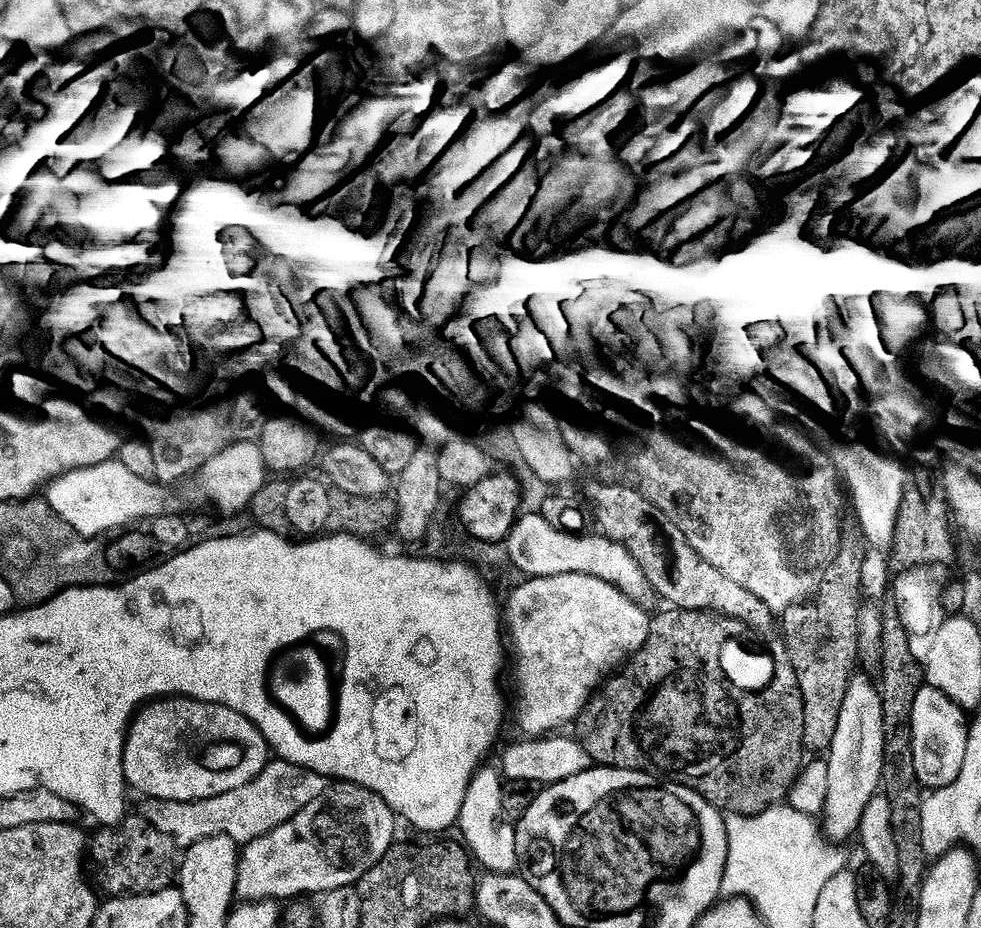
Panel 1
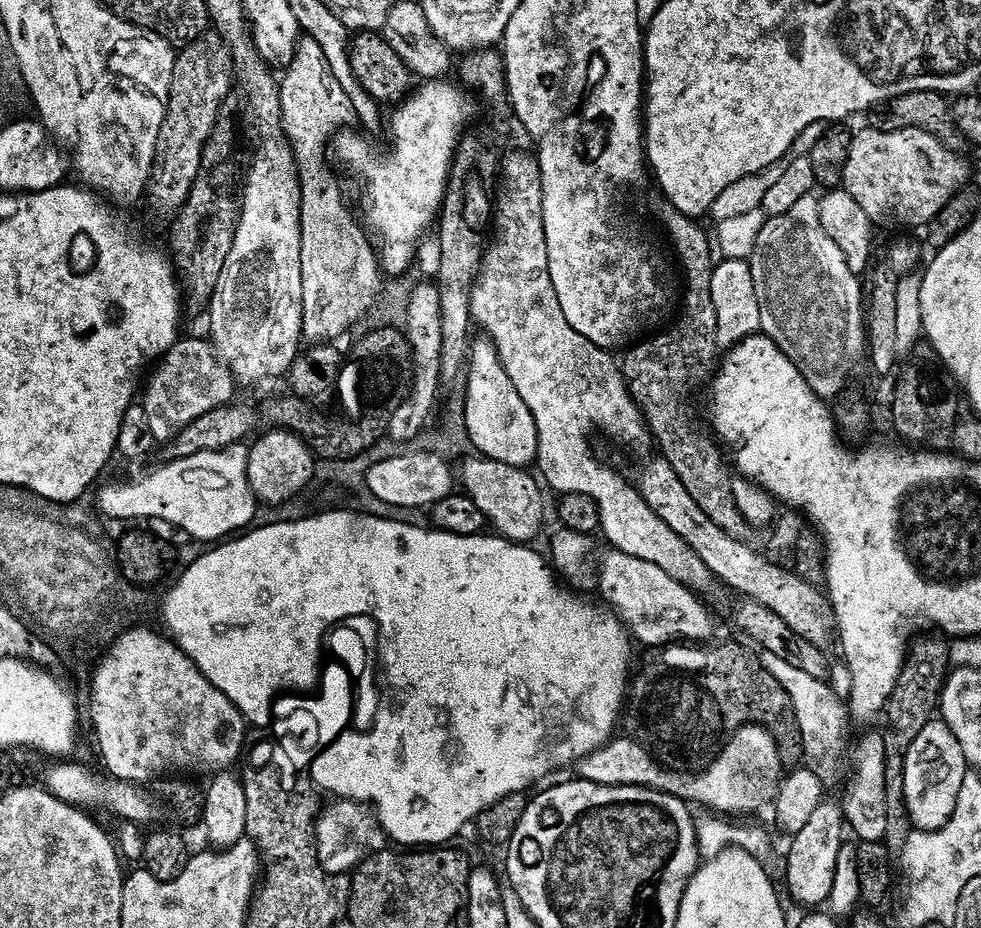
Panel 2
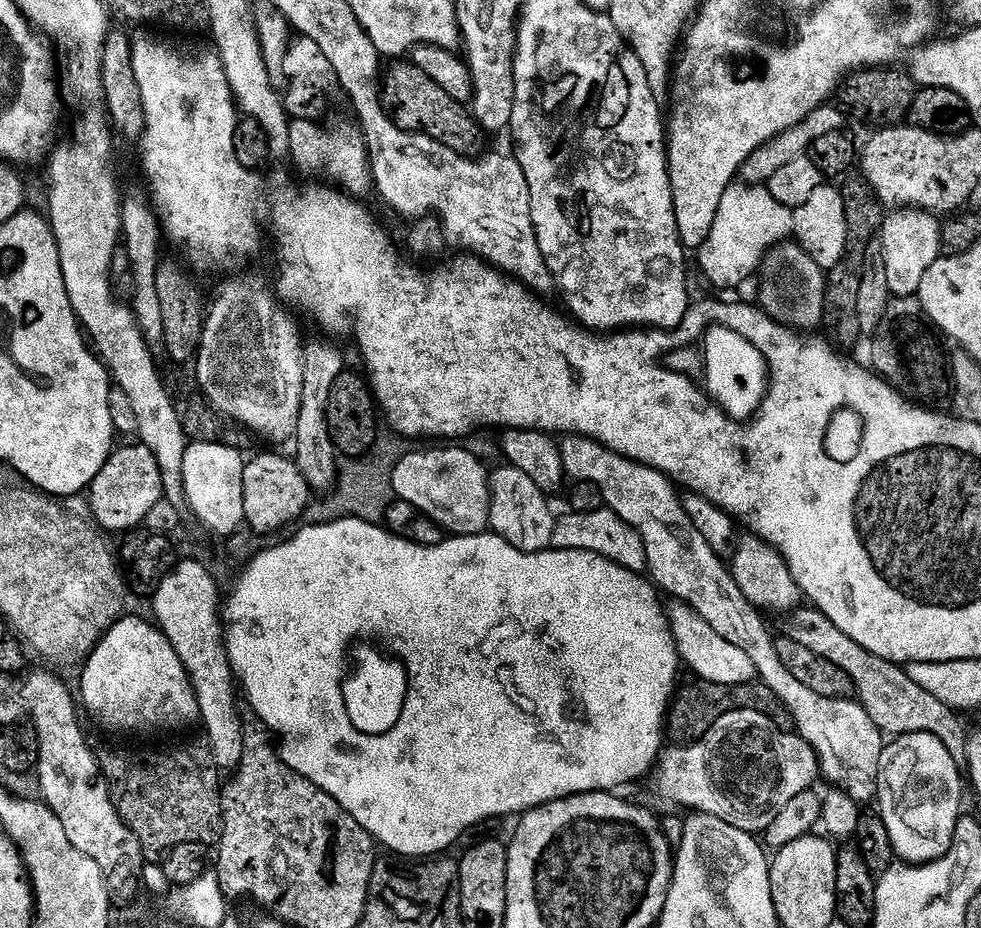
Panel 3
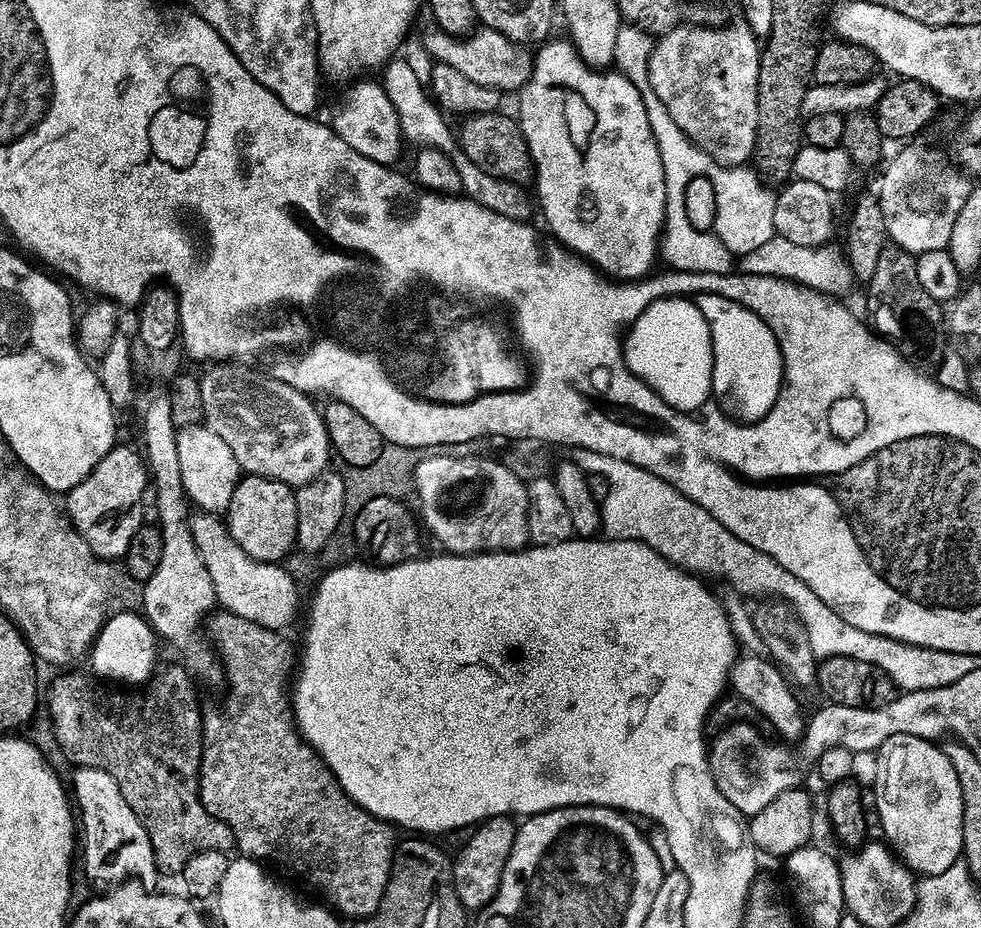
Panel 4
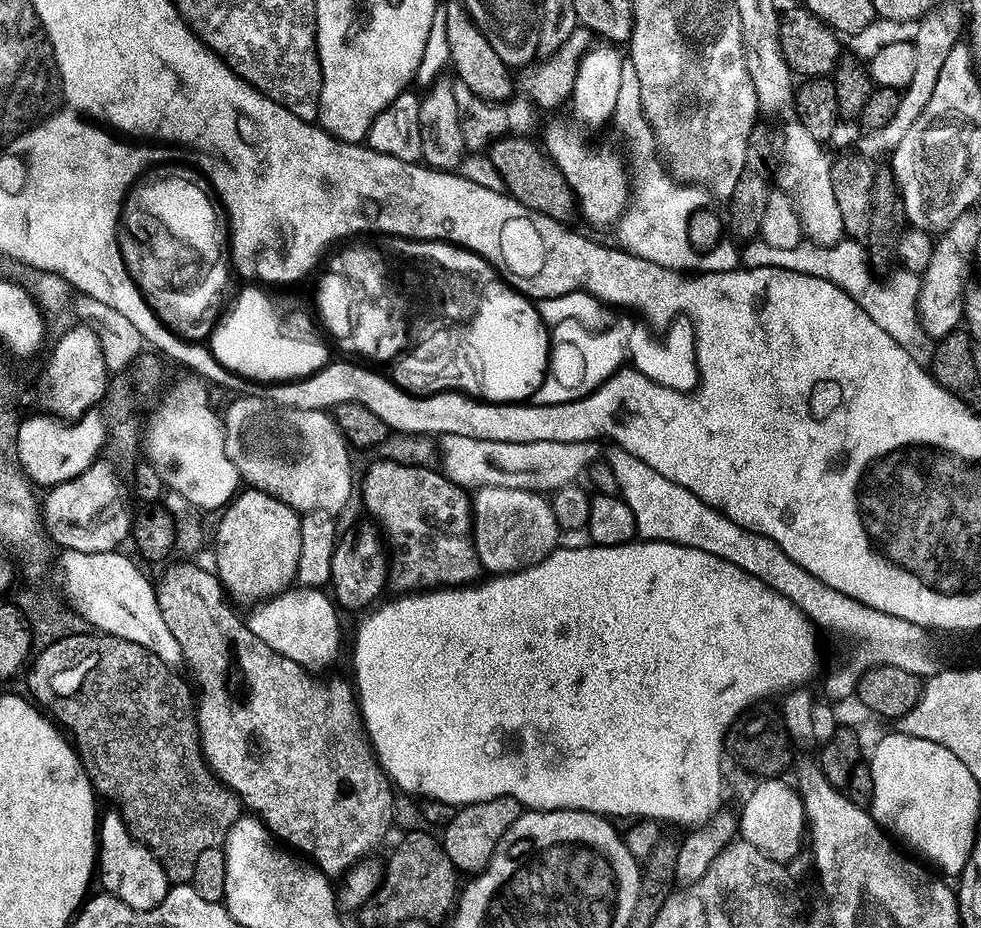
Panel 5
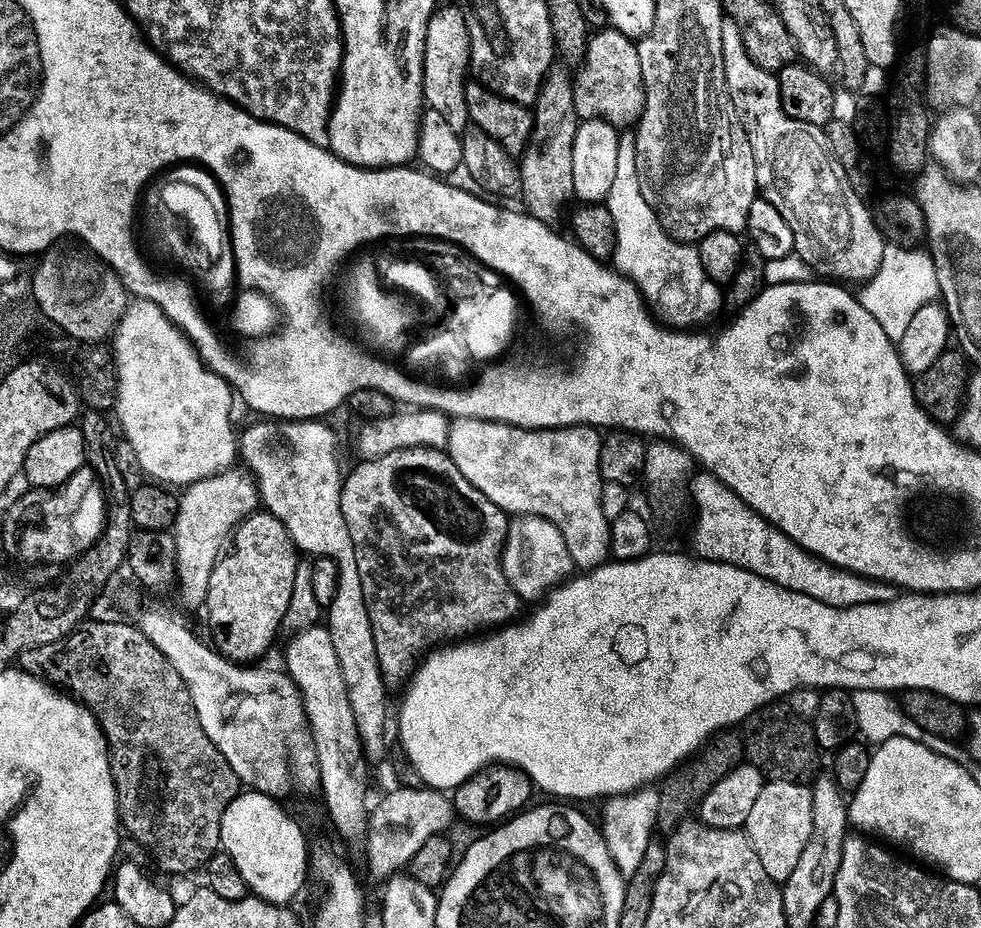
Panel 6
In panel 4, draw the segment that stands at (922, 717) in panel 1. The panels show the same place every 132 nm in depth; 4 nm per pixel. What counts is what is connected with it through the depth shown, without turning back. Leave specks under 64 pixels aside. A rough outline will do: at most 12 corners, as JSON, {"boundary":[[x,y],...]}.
{"boundary":[[933,741],[874,758],[883,837],[915,873],[963,855],[958,776]]}

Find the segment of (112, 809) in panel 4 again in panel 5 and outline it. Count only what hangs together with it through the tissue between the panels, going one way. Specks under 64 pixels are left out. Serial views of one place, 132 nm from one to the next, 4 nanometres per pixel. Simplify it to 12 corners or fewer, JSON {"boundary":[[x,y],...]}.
{"boundary":[[119,812],[98,820],[98,884],[154,910],[170,887]]}

